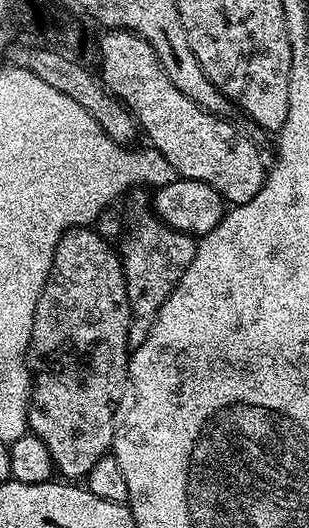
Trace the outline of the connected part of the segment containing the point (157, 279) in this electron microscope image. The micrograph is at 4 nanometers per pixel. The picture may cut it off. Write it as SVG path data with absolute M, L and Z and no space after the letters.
M154 218L151 221L151 224L131 223L120 240L122 269L133 316L128 330L131 349L139 348L144 342L152 323L151 318L158 313L168 294L172 294L176 282L184 278L184 270L192 266L192 258L198 249L195 237L187 236L185 232L177 232L175 228L168 227L163 220Z

